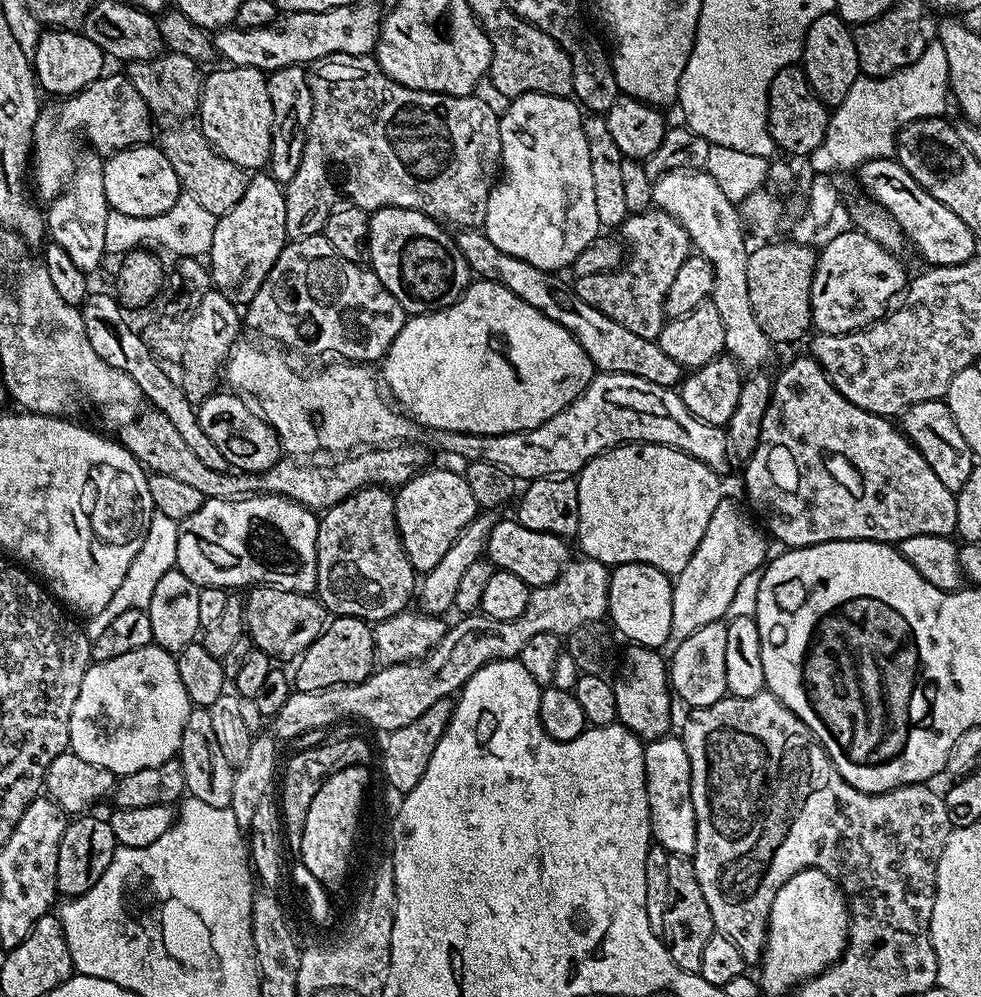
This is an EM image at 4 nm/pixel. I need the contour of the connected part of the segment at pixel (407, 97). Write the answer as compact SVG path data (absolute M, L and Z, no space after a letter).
M371 55L350 56L347 58L329 58L318 60L311 65L308 81L312 91L312 121L306 134L306 142L302 150L302 166L298 166L298 174L284 188L286 198L286 230L292 240L301 240L307 236L319 236L323 233L326 218L347 202L353 208L360 208L369 214L379 208L400 207L424 212L445 225L457 224L460 230L476 230L483 225L486 218L486 206L490 182L498 176L500 163L500 116L473 94L471 96L443 96L441 92L423 92L402 86L386 75Z

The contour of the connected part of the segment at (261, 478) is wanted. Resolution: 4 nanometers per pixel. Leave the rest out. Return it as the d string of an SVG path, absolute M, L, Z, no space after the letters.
M155 410L147 411L142 413L133 424L128 424L121 430L118 440L124 445L124 451L129 452L132 459L137 460L149 473L166 474L170 478L178 478L209 500L247 498L260 493L285 496L287 500L293 500L304 508L327 510L333 508L338 502L342 502L350 494L354 494L359 488L383 486L389 490L395 489L411 480L429 463L427 447L424 449L420 442L405 442L390 444L383 448L360 450L347 458L337 459L340 460L337 464L308 464L312 462L301 462L296 458L281 458L265 472L232 470L218 472L209 470L201 460L194 458L190 446L182 442L182 437L178 435L178 430L170 422L170 418L166 418L166 414Z

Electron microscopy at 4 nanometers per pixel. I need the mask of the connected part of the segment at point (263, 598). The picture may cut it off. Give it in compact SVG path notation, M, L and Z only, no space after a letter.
M256 586L243 601L246 635L259 651L267 656L299 657L320 637L326 623L326 609L315 595L307 592L287 592L281 588Z

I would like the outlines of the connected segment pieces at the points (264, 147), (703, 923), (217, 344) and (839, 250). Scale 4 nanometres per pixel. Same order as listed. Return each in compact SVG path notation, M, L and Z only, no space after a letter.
M220 66L217 72L212 72L203 77L200 90L200 110L198 113L198 127L207 140L212 143L213 149L219 152L230 162L234 162L238 167L245 170L260 170L265 167L270 158L270 146L272 145L272 123L274 122L274 110L270 106L270 94L268 93L268 78L259 68L237 68L235 66Z
M669 855L666 862L666 875L670 881L668 913L664 919L662 939L670 958L682 970L699 973L702 966L702 950L710 942L716 931L714 918L710 918L710 906L706 906L706 897L702 895L702 886L698 886L698 874L694 870L691 856Z
M209 290L200 296L196 313L190 318L190 326L186 330L186 346L182 346L182 358L178 365L178 383L186 398L192 404L199 405L205 398L217 391L222 380L222 369L227 365L229 355L237 343L242 316L237 305L230 302L220 292Z
M847 231L838 233L824 249L821 247L816 258L816 273L810 290L812 328L825 336L868 327L889 311L890 305L906 288L904 268L893 253L866 238L866 234Z

